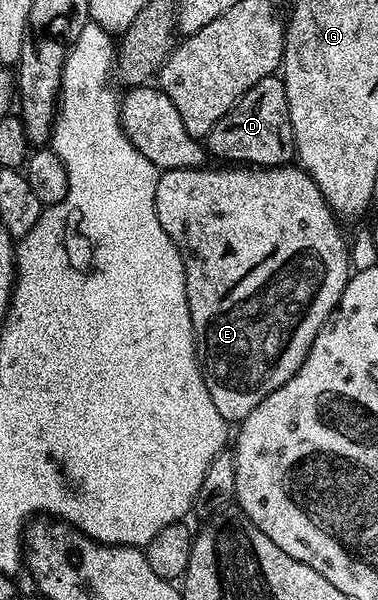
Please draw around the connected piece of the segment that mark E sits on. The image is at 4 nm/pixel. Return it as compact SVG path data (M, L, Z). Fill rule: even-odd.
M214 165L210 167L185 167L172 169L159 174L156 185L156 217L160 217L160 225L164 225L164 233L172 237L186 270L186 292L188 293L188 309L194 326L194 342L198 348L198 358L202 364L202 376L206 378L206 388L212 397L212 402L227 421L240 421L268 397L280 385L284 385L297 373L304 357L308 357L308 349L312 349L312 341L316 341L316 333L328 321L334 312L334 306L340 301L346 283L350 280L352 266L348 239L342 236L338 228L339 220L334 211L326 203L326 198L320 193L316 181L307 171L298 165L284 167L256 167L253 165Z

